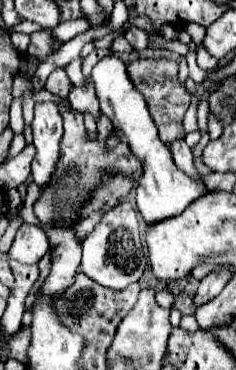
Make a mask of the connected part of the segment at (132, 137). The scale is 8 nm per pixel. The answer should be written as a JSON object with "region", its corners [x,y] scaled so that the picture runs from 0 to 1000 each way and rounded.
{"region":[[[508,151],[432,157],[390,184],[390,216],[398,216],[407,259],[432,286],[432,308],[475,324],[492,357],[517,357],[534,368],[534,384],[542,384],[559,416],[602,443],[602,476],[585,486],[585,508],[576,508],[576,546],[585,546],[585,568],[610,584],[619,605],[653,605],[669,595],[771,578],[805,546],[822,546],[839,530],[856,530],[873,519],[873,508],[856,497],[839,497],[831,486],[805,486],[814,514],[797,514],[797,470],[780,470],[737,443],[720,395],[678,378],[669,346],[627,303],[610,259],[593,254],[593,243],[576,243],[568,222],[542,211],[534,168],[508,162]]]}

